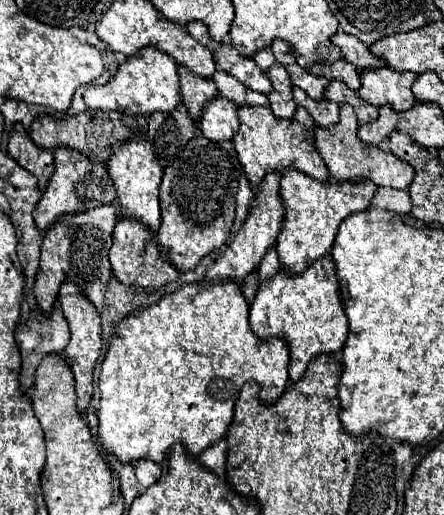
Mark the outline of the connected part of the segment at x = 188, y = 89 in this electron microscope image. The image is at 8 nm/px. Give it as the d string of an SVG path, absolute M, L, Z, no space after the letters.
M178 66L178 74L180 74L180 92L184 98L184 104L192 114L192 118L198 122L202 116L204 104L218 94L216 84L212 82L212 78L192 74L192 70L188 72L186 66Z

